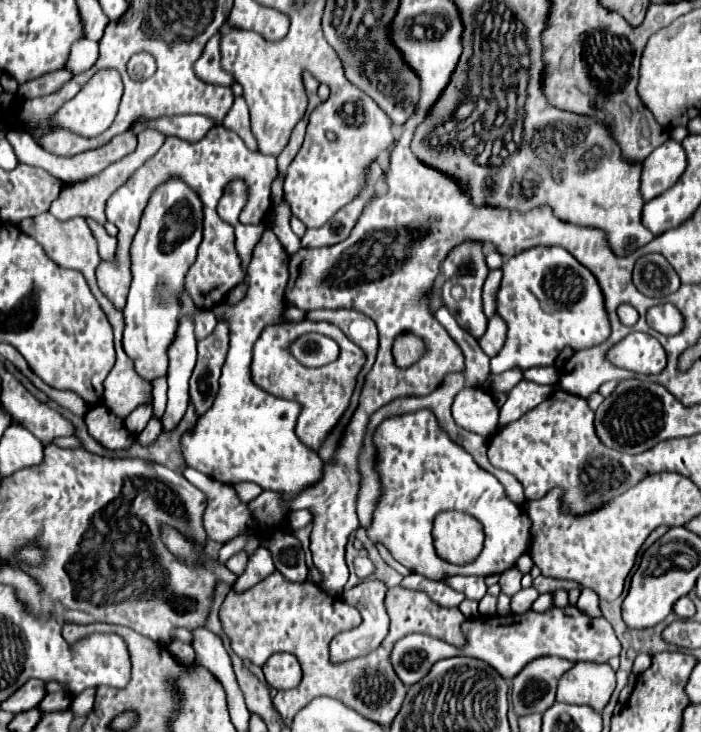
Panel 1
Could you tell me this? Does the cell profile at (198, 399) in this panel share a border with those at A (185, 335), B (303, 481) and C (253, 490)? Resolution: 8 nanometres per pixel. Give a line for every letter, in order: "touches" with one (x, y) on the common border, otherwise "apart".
A: touches (191, 373)
B: touches (221, 366)
C: apart

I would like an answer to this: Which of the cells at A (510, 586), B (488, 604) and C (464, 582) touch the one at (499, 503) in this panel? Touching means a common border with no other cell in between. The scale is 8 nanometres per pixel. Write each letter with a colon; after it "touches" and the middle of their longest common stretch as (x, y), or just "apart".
A: touches (507, 569)
B: apart
C: touches (464, 575)

